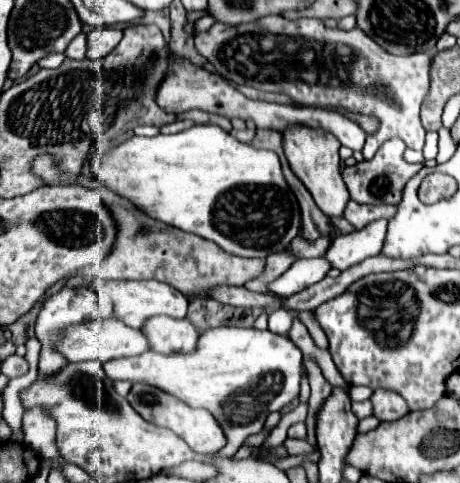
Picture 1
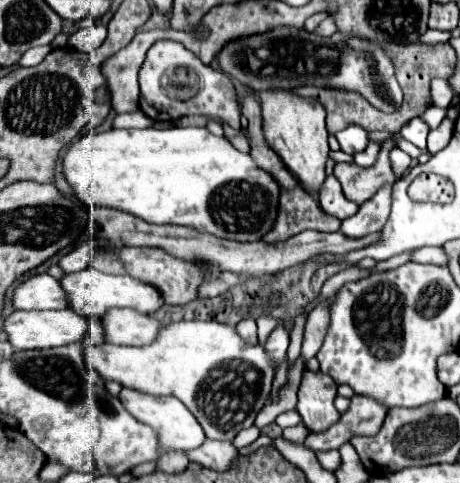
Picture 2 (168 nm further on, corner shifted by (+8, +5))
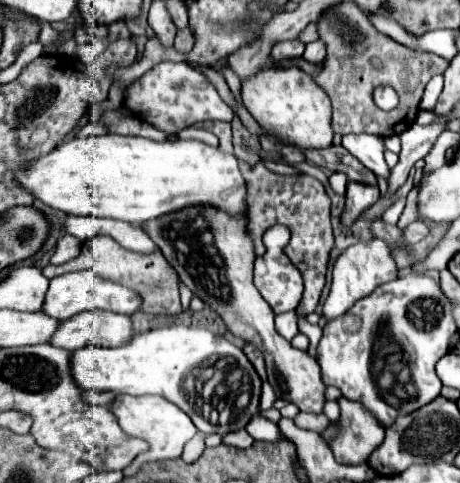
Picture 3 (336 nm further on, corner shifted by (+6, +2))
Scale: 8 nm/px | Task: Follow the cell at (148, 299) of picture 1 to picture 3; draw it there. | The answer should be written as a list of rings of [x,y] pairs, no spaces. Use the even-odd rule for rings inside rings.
[[[84,269],[84,271],[72,271],[72,273],[50,279],[50,287],[46,291],[46,301],[42,303],[40,311],[46,313],[48,317],[64,321],[64,319],[68,319],[80,311],[88,311],[88,309],[106,309],[106,311],[130,315],[130,313],[140,309],[140,303],[142,301],[138,297],[138,293],[134,293],[134,291],[130,291],[130,289],[126,289],[114,281],[98,277],[90,269]]]

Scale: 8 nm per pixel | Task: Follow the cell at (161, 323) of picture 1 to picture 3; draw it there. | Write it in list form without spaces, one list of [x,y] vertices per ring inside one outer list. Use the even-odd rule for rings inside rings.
[[[94,311],[94,313],[78,313],[78,317],[62,321],[58,333],[54,333],[50,343],[54,347],[62,347],[68,351],[76,351],[86,345],[118,347],[124,345],[132,335],[134,329],[128,315]]]

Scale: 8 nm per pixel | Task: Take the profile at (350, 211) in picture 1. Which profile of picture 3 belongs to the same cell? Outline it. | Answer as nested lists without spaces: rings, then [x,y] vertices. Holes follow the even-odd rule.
[[[332,173],[330,175],[330,187],[334,189],[336,195],[344,195],[346,193],[346,185],[348,185],[348,177],[344,173]]]

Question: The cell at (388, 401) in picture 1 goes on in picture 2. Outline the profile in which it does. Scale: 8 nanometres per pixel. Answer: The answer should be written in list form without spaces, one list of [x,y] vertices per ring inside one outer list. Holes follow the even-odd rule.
[[[352,396],[350,402],[350,408],[334,426],[330,426],[324,434],[308,434],[304,446],[314,452],[326,452],[340,448],[356,434],[376,434],[388,414],[388,408],[368,396]]]

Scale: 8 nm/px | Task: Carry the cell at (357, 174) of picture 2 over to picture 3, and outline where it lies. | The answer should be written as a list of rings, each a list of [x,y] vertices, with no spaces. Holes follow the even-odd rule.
[[[350,181],[346,191],[346,207],[342,213],[342,223],[352,225],[358,219],[358,215],[362,215],[368,207],[372,207],[378,201],[378,197],[380,197],[378,187]]]

